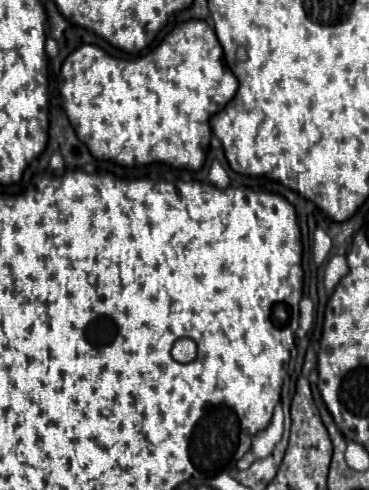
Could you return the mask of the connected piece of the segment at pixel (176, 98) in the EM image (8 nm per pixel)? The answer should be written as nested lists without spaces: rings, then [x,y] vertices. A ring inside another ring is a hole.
[[[204,20],[178,24],[160,46],[136,60],[118,60],[98,46],[84,44],[64,60],[60,78],[64,112],[78,138],[88,146],[94,158],[110,160],[126,168],[160,162],[172,168],[186,168],[192,172],[200,170],[212,138],[210,118],[220,112],[238,90],[236,76],[226,68],[222,46],[218,44],[210,24]]]

